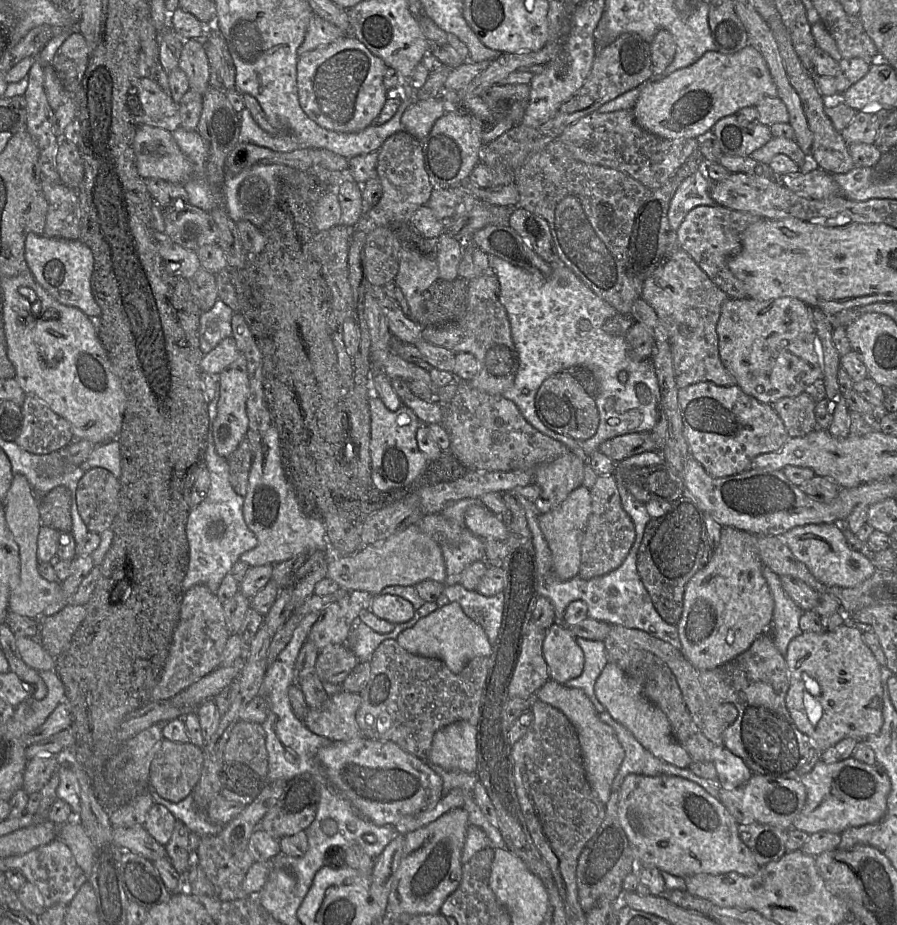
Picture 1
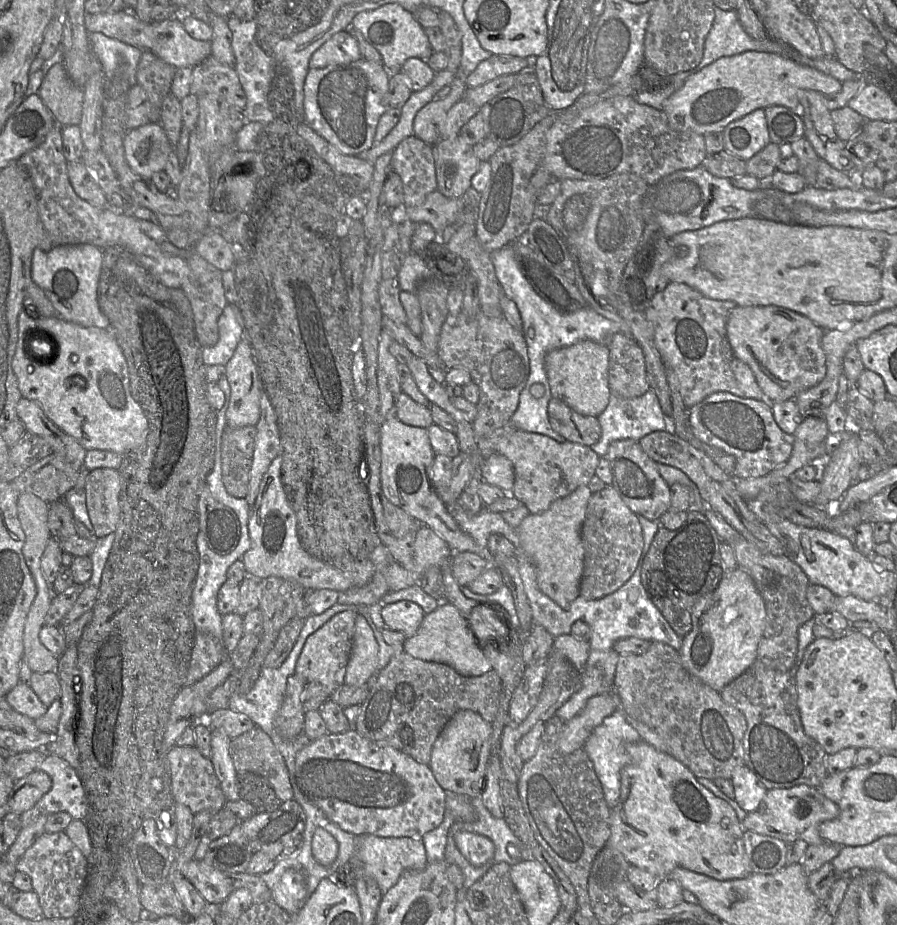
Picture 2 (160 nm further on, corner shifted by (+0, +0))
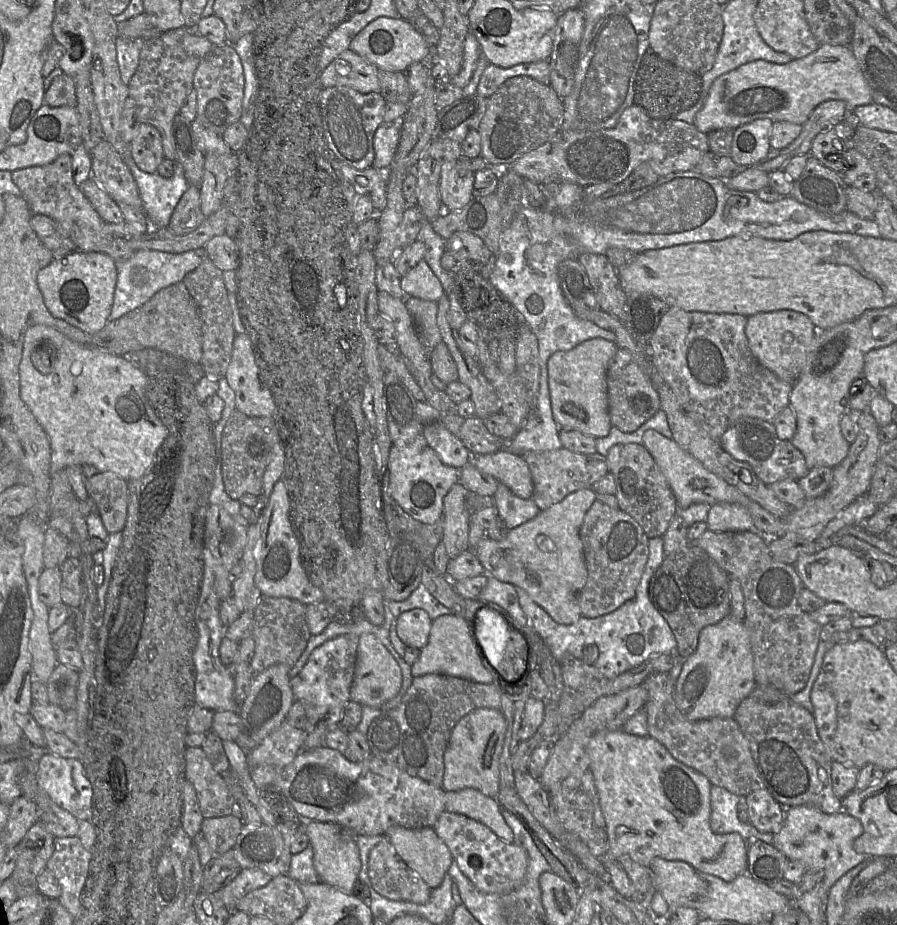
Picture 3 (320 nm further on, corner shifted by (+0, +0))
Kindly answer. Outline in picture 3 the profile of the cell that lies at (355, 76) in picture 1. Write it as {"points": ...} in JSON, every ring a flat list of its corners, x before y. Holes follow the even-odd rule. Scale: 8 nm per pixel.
{"points":[[346,86,323,88,319,106,324,136,328,147,340,161,357,169,373,166,374,135,384,123,386,103,381,92,362,94]]}

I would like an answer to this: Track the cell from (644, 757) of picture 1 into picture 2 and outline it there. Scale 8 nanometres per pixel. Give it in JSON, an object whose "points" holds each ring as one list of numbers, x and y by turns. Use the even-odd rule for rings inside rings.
{"points":[[619,708,594,729,584,745,584,749,593,764,595,774,601,783,604,799,611,809,617,805,619,800,621,770,632,763,632,759,625,748,626,744,640,740,640,735,627,722,622,708]]}

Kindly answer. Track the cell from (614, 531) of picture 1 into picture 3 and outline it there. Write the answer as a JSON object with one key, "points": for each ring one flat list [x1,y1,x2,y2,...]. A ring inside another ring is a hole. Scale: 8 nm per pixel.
{"points":[[595,500,580,527,587,581,578,593,581,615,597,618,609,614,634,597,648,560,648,537,643,528,621,509]]}

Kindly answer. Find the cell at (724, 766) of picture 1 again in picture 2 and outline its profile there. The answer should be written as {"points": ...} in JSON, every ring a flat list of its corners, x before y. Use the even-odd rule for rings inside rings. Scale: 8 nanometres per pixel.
{"points":[[743,765,736,768,730,779,734,787,734,800,746,813,757,811,767,792,755,774]]}

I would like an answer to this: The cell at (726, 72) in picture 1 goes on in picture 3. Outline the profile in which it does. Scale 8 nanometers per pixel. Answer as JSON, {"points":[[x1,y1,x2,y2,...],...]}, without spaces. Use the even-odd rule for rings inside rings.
{"points":[[823,44,816,52,786,64,756,60,719,76,695,115,693,125,707,135,763,118,804,125,813,110,827,100,844,101,847,115,853,114,858,106,874,102,872,88,848,46]]}

